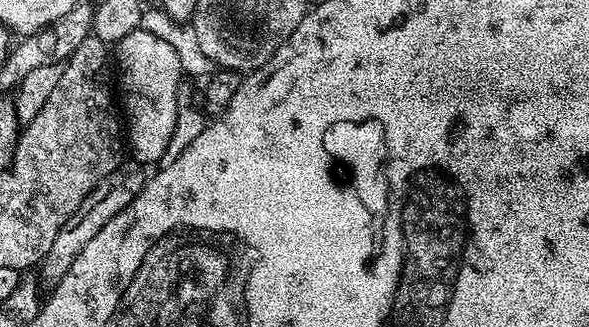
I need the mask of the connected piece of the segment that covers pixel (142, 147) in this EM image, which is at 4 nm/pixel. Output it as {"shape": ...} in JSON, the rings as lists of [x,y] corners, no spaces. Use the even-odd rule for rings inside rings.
{"shape":[[[136,29],[116,43],[116,70],[122,73],[122,90],[120,86],[120,106],[124,111],[124,138],[128,143],[128,154],[135,163],[161,163],[165,149],[172,137],[177,118],[177,86],[184,79],[180,58],[176,49],[165,40],[160,40],[152,32]]]}

